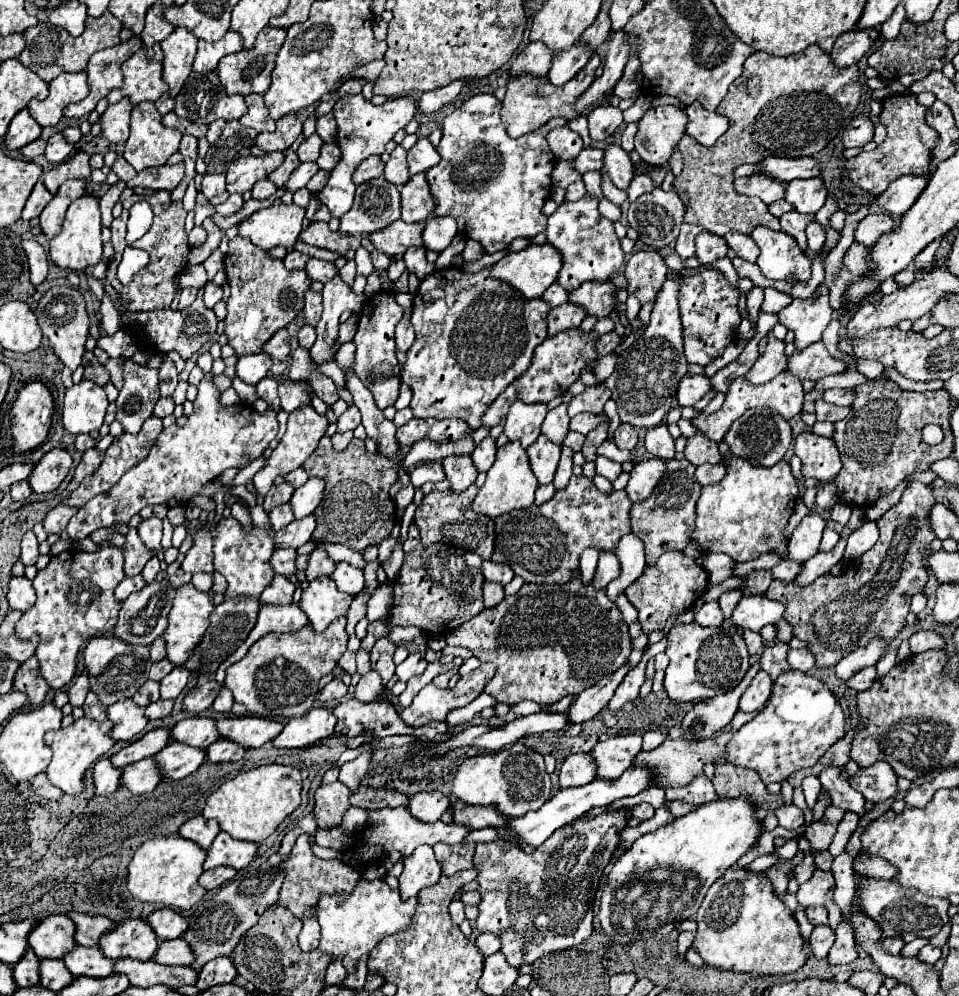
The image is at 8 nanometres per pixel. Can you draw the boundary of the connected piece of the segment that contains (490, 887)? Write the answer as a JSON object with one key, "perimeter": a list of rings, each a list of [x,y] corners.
{"perimeter":[[[609,810],[601,816],[559,828],[533,854],[509,848],[507,844],[477,846],[473,858],[473,866],[479,870],[477,892],[481,894],[477,928],[481,934],[489,932],[501,938],[501,952],[511,966],[533,964],[547,954],[575,948],[591,936],[593,898],[599,878],[619,844],[617,832],[623,830],[627,818],[623,810]]]}

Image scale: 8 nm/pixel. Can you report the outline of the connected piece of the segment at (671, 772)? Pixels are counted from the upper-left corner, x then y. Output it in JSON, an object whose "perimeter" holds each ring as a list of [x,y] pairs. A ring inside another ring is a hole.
{"perimeter":[[[725,730],[709,740],[701,740],[701,742],[691,742],[691,740],[685,740],[685,738],[667,738],[661,746],[657,746],[655,750],[641,750],[633,764],[645,764],[645,768],[657,768],[657,788],[675,788],[675,786],[685,786],[685,784],[691,784],[693,782],[693,776],[699,776],[703,772],[703,766],[707,762],[713,762],[717,764],[719,760],[725,762],[725,752],[727,752],[727,744],[729,740],[733,738],[733,730]]]}

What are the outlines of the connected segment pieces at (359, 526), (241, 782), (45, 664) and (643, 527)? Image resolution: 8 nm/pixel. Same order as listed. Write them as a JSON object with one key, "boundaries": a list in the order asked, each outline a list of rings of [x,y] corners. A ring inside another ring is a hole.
{"boundaries":[[[[323,436],[303,468],[309,478],[317,476],[325,480],[325,496],[313,512],[317,520],[313,540],[335,542],[363,552],[367,546],[379,546],[391,534],[395,526],[395,504],[389,498],[389,488],[397,482],[393,460],[365,452],[365,444],[359,438],[353,438],[343,452],[335,452],[331,438]]],[[[267,764],[237,774],[207,798],[203,818],[213,818],[237,840],[261,844],[301,804],[301,772],[285,764]]],[[[103,546],[93,554],[81,552],[79,548],[65,550],[63,554],[53,556],[45,570],[37,572],[33,580],[37,602],[21,616],[15,626],[15,634],[21,640],[39,636],[39,646],[35,650],[35,656],[39,660],[39,674],[53,690],[59,690],[71,682],[75,674],[77,652],[85,640],[115,628],[121,602],[115,600],[113,592],[123,578],[123,552],[117,552],[113,546]],[[53,576],[55,582],[49,582]]],[[[667,460],[667,474],[655,486],[653,494],[631,508],[631,532],[645,542],[647,564],[659,560],[667,550],[683,550],[691,544],[695,524],[695,504],[701,494],[701,484],[695,480],[695,466],[689,460]]]]}

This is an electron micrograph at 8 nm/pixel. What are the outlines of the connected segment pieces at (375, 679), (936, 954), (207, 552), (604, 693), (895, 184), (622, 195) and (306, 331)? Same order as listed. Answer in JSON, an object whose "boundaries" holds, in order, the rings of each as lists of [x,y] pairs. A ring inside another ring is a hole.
{"boundaries":[[[[371,670],[371,672],[361,676],[359,684],[355,686],[355,694],[353,696],[357,700],[361,700],[361,702],[373,702],[377,698],[377,694],[381,694],[381,690],[383,690],[381,676],[375,670]]],[[[927,944],[927,946],[923,946],[923,948],[919,950],[917,958],[919,958],[919,960],[925,960],[925,964],[935,964],[935,962],[941,958],[941,950],[935,948],[935,946],[931,946],[931,944]]],[[[210,512],[207,517],[207,524],[195,534],[193,538],[193,546],[189,548],[181,568],[185,572],[213,572],[213,538],[211,538],[211,532],[209,532],[209,526],[213,522],[216,512]]],[[[627,664],[623,668],[619,668],[615,674],[605,676],[603,680],[599,680],[593,688],[587,688],[585,692],[577,694],[569,706],[569,710],[565,712],[569,716],[571,724],[583,724],[587,720],[591,720],[595,714],[599,714],[607,702],[611,700],[613,692],[617,690],[617,686],[621,684],[623,676],[629,672]]],[[[901,176],[889,184],[889,188],[877,198],[877,204],[891,216],[903,216],[925,190],[929,178]]],[[[603,172],[603,184],[601,184],[601,190],[605,194],[605,198],[617,206],[621,206],[627,200],[626,191],[620,190],[613,186],[613,182],[607,178],[607,174]]],[[[303,326],[301,330],[299,330],[299,346],[301,348],[305,348],[305,350],[309,350],[311,346],[313,346],[313,342],[315,342],[315,328],[311,328],[311,326]]]]}

